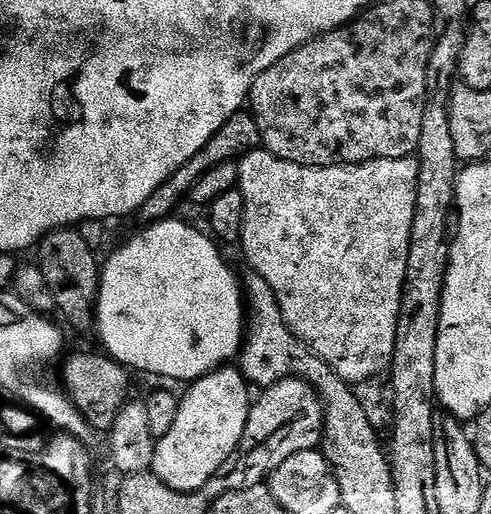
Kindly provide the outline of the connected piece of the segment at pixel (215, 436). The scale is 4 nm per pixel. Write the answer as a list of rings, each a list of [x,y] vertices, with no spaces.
[[[220,367],[206,373],[204,377],[199,377],[196,381],[190,382],[186,386],[187,394],[184,392],[179,398],[179,410],[177,419],[173,422],[173,427],[165,431],[165,435],[158,438],[155,443],[155,454],[150,472],[165,483],[173,491],[182,493],[192,493],[205,483],[209,483],[211,477],[217,477],[224,472],[227,460],[234,458],[239,452],[239,444],[245,435],[245,423],[249,419],[249,411],[253,404],[253,393],[249,388],[249,383],[243,378],[243,374],[235,367]]]

